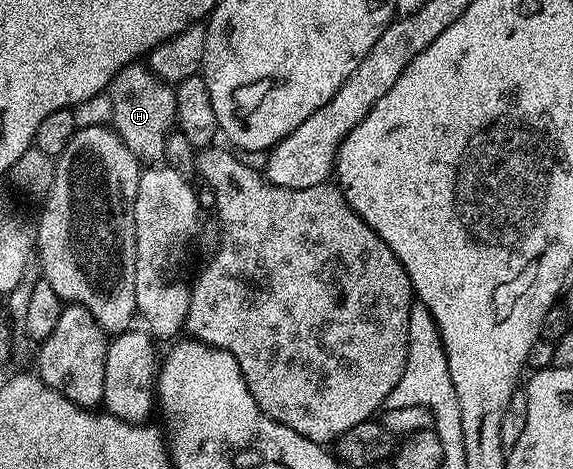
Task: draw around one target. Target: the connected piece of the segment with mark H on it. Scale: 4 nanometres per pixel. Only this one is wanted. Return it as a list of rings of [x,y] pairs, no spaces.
[[[144,63],[128,64],[115,74],[109,83],[107,97],[113,111],[111,127],[117,137],[141,162],[161,162],[170,132],[174,131],[177,118],[177,93],[174,85],[167,84]]]

